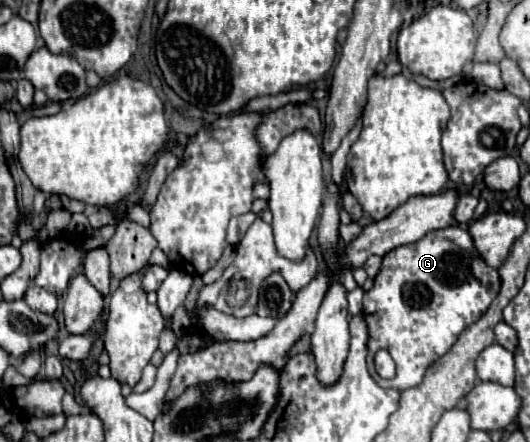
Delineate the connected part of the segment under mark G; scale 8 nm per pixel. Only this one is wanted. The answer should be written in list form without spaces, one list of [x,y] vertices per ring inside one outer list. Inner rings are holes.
[[[454,225],[438,231],[426,233],[420,241],[410,245],[400,245],[384,255],[382,267],[374,279],[374,287],[364,293],[364,311],[362,317],[368,325],[368,371],[372,379],[386,389],[410,389],[422,383],[428,367],[440,359],[458,339],[464,327],[478,321],[484,311],[490,307],[494,297],[500,291],[500,275],[496,269],[490,269],[480,257],[472,243],[472,237],[466,229]],[[378,349],[386,349],[394,363],[396,375],[392,379],[380,379],[374,371],[374,353]]]

